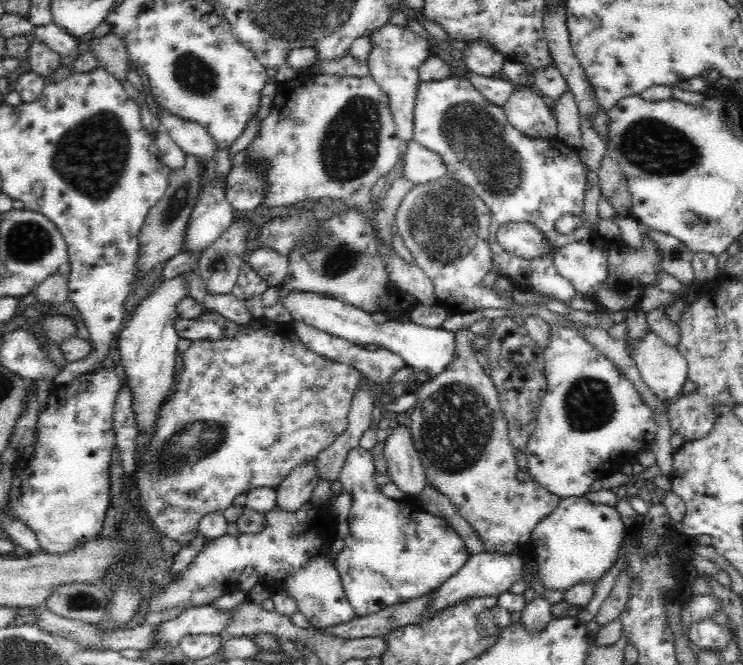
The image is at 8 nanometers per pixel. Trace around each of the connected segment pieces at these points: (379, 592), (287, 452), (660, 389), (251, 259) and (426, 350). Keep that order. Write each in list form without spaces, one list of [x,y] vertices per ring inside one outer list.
[[[360,447],[348,452],[339,480],[342,492],[350,495],[350,515],[347,517],[348,536],[344,546],[335,554],[334,567],[341,576],[342,588],[356,617],[376,614],[392,605],[420,598],[453,577],[471,555],[460,536],[442,518],[428,514],[414,498],[390,499],[374,481],[374,459]]]
[[[266,318],[252,320],[247,325],[239,325],[239,332],[234,337],[219,338],[215,341],[193,340],[192,344],[182,353],[182,359],[182,371],[174,372],[174,390],[169,393],[161,407],[152,430],[153,438],[150,440],[149,447],[146,447],[145,451],[142,451],[141,455],[136,458],[134,472],[132,474],[124,473],[122,476],[138,489],[138,503],[135,504],[132,501],[132,506],[137,514],[139,511],[136,510],[136,507],[142,507],[143,512],[148,515],[149,524],[145,526],[152,528],[160,536],[167,536],[186,545],[196,536],[200,520],[204,516],[212,512],[227,510],[232,500],[240,494],[248,494],[251,490],[262,487],[275,489],[297,466],[316,460],[324,450],[328,450],[350,424],[348,414],[351,400],[366,379],[356,368],[328,360],[304,346],[294,334],[292,322],[283,325]]]
[[[650,328],[641,338],[636,338],[633,343],[625,340],[624,347],[626,347],[630,359],[634,361],[642,381],[656,397],[669,403],[681,396],[683,385],[687,380],[687,362],[676,347],[666,344]]]
[[[258,248],[249,252],[247,263],[260,275],[268,287],[279,287],[287,273],[288,256],[280,255],[271,248]]]
[[[280,288],[284,306],[291,312],[293,321],[302,321],[308,326],[347,340],[357,345],[376,344],[400,355],[406,365],[418,372],[425,372],[429,379],[438,376],[455,356],[455,332],[442,327],[426,327],[412,321],[398,323],[388,318],[383,324],[372,321],[372,317],[362,309],[358,309],[341,300],[314,293],[286,293]]]

